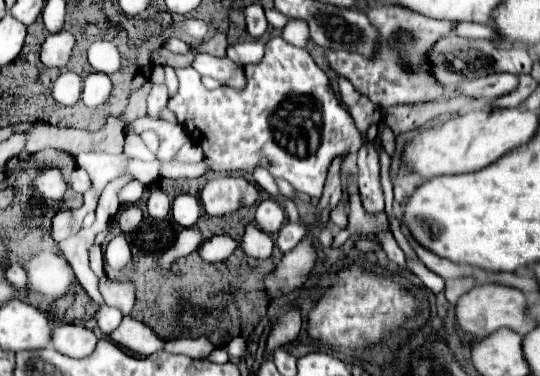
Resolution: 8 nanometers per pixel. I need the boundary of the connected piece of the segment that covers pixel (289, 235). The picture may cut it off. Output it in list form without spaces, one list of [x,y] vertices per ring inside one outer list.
[[[287,222],[281,230],[279,230],[279,236],[277,236],[277,248],[281,250],[281,252],[289,252],[289,250],[293,250],[299,242],[301,242],[301,238],[303,238],[303,234],[305,234],[305,228],[303,228],[303,224],[291,224],[291,222]]]

